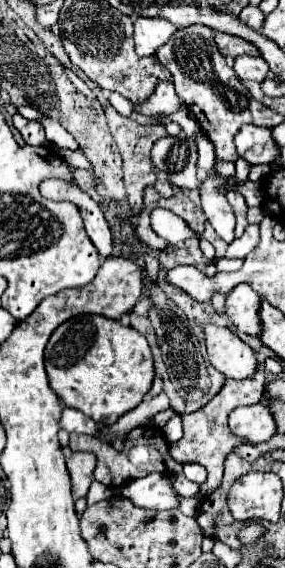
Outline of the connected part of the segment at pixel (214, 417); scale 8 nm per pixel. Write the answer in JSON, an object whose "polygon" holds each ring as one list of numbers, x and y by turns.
{"polygon":[[260,366,260,370,254,374,254,378,250,380,226,380,224,388,220,390,220,394,216,394,204,408,192,412,192,414,184,414,184,436,178,442,170,444,170,456,176,462,198,462,206,468,208,472,207,479,200,486,199,493,209,496,220,486,224,473,224,460,230,452,236,450,236,446,246,444,244,438,236,438,230,432,228,426,228,414,238,408,238,406,250,406,250,404,258,404,264,398,264,386,266,386,266,374,264,374,264,366]]}

